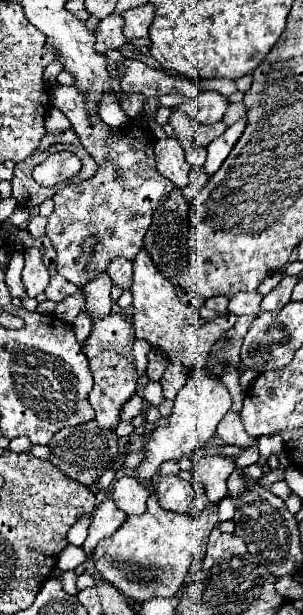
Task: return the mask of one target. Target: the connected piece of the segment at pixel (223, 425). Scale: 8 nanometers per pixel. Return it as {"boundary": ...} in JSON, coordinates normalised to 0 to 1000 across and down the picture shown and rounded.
{"boundary":[[[752,668],[752,672],[739,675],[739,681],[719,688],[713,704],[719,704],[739,717],[752,717],[759,724],[818,727],[818,724],[838,724],[838,720],[845,720],[845,717],[805,701],[792,672],[779,672],[779,668]]]}

